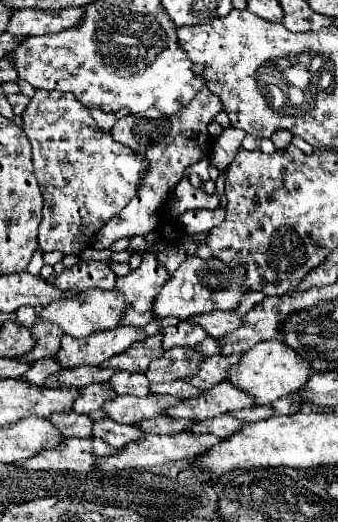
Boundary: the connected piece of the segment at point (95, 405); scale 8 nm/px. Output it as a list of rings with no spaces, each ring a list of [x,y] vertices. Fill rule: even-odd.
[[[96,382],[96,384],[84,386],[80,400],[74,400],[74,412],[78,412],[78,414],[90,414],[90,412],[102,408],[104,402],[114,400],[114,398],[116,398],[116,392],[106,382],[102,382],[102,384]]]

